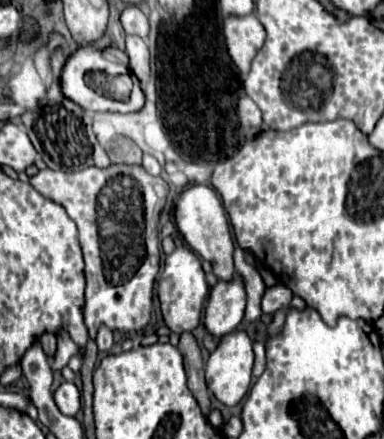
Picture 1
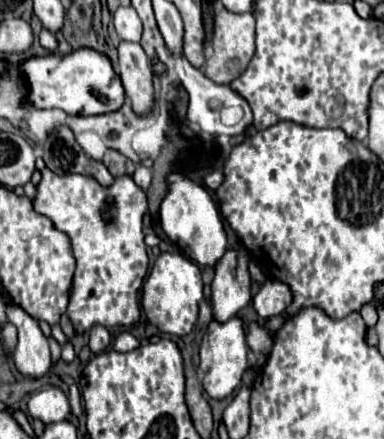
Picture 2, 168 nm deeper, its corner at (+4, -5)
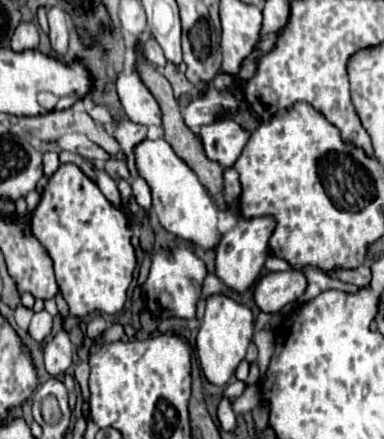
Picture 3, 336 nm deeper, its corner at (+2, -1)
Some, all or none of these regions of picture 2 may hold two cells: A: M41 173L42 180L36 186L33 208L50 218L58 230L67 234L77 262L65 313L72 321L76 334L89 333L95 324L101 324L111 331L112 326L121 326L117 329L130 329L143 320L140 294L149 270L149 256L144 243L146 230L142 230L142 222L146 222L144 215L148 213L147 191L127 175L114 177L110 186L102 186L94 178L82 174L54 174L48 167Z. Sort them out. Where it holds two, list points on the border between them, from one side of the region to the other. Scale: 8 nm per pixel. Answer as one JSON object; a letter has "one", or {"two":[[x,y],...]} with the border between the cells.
{"A":"one"}

